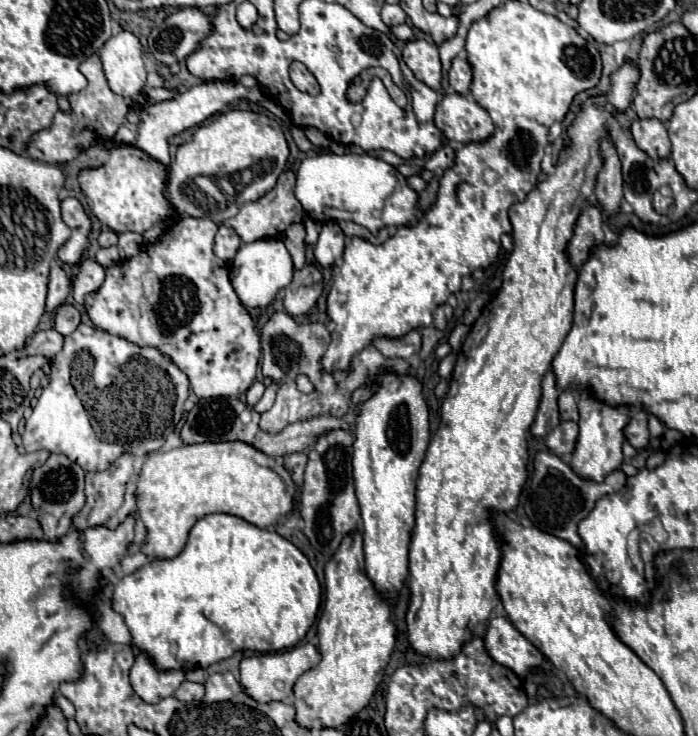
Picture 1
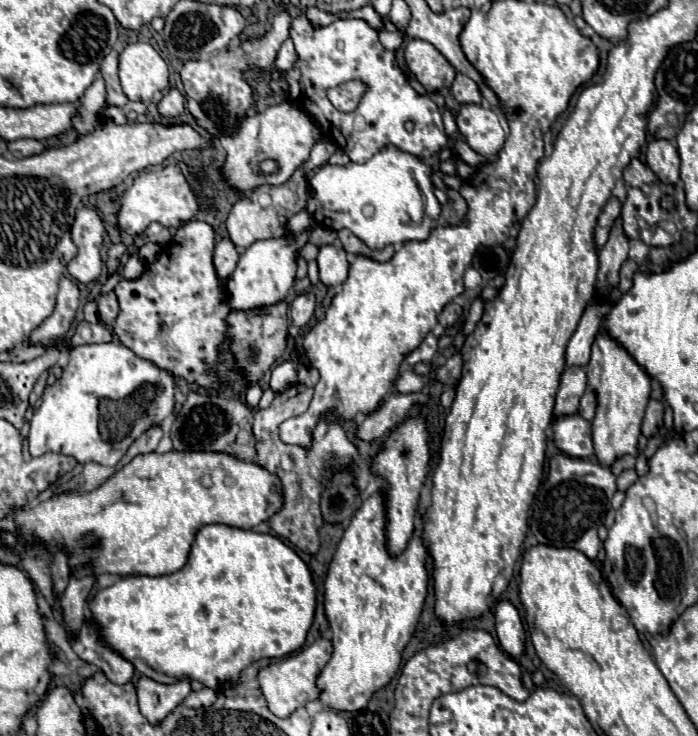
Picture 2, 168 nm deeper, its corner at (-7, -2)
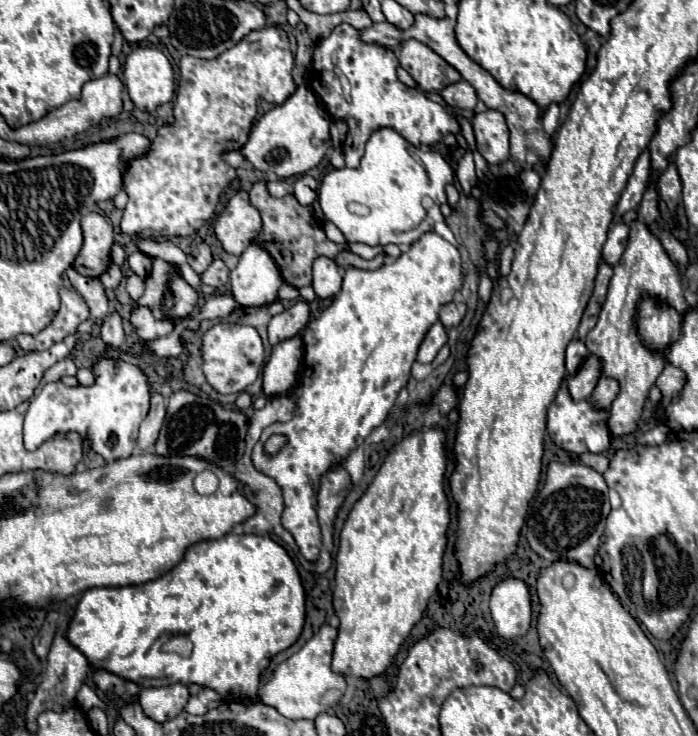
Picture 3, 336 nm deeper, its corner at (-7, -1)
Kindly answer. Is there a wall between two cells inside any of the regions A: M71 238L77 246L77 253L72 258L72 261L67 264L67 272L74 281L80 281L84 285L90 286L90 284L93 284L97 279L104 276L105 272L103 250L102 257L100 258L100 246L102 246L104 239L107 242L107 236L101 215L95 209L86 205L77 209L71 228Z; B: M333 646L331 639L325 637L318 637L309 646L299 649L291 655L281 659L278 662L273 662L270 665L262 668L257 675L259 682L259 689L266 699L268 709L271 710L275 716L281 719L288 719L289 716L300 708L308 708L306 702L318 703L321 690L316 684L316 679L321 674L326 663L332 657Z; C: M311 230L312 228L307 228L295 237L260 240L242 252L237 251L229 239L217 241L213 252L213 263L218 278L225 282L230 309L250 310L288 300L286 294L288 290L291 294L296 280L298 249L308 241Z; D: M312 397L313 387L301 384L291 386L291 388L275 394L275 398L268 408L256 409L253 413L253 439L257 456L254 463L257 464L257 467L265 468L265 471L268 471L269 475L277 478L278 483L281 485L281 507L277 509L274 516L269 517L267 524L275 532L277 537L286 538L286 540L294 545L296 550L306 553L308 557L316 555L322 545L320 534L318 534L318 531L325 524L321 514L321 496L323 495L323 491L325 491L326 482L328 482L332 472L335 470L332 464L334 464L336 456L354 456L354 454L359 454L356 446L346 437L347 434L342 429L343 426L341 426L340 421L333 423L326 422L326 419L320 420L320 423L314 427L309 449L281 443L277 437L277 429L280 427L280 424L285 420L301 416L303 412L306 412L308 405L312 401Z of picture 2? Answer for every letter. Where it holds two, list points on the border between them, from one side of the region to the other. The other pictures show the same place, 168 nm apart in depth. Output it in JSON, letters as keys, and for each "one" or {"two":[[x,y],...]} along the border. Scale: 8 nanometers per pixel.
{"A":"one","B":"one","C":{"two":[[241,252],[233,272],[225,283]]},"D":"one"}

